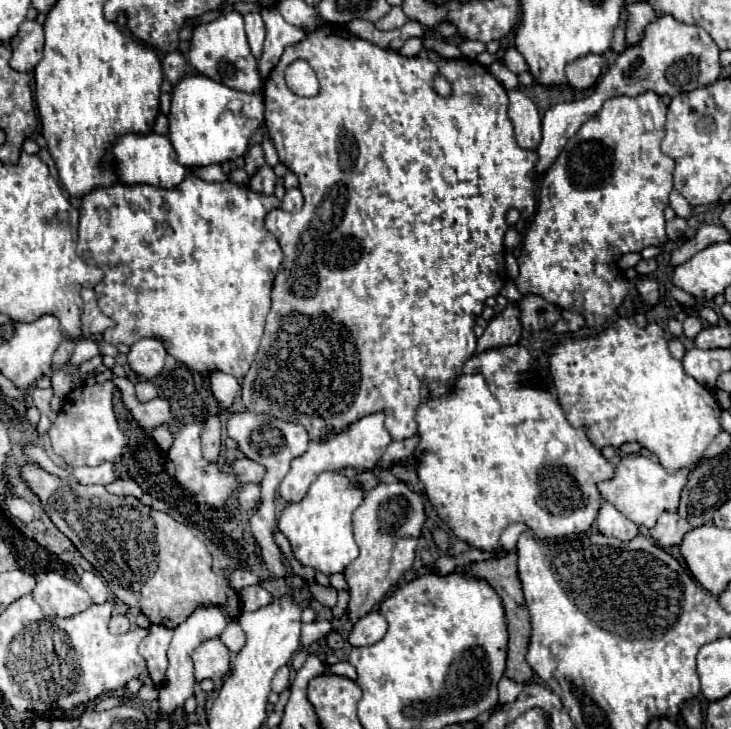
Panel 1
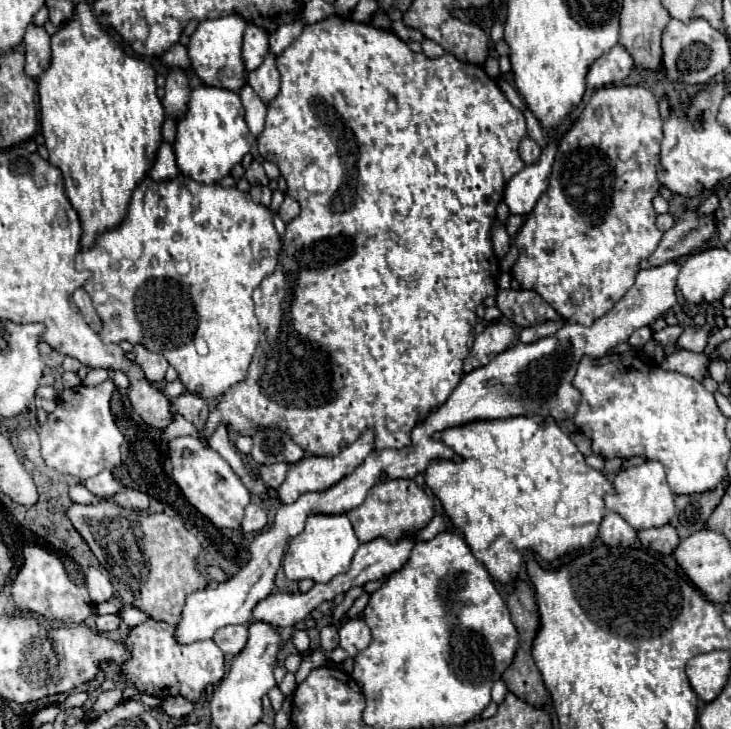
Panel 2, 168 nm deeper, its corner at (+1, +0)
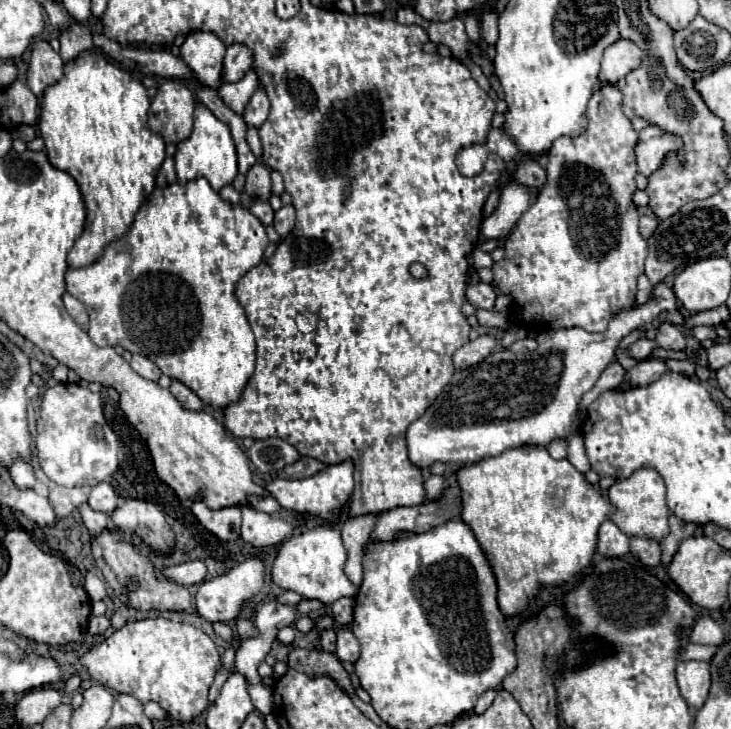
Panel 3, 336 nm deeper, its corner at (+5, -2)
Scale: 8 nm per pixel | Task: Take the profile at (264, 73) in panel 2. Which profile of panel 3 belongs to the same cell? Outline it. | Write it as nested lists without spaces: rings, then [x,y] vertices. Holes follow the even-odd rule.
[[[256,89],[256,93],[252,95],[252,99],[246,105],[246,113],[242,113],[242,119],[248,127],[260,127],[270,111],[270,101],[264,93],[264,89]]]

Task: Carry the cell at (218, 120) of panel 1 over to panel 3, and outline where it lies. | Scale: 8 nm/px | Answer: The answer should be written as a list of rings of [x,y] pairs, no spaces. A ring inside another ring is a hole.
[[[204,105],[196,107],[192,135],[186,141],[178,143],[178,151],[176,151],[174,161],[176,161],[178,183],[186,183],[186,181],[192,181],[198,177],[206,177],[214,191],[220,191],[224,185],[230,185],[238,173],[236,147],[234,147],[230,129],[220,119],[216,119],[214,113],[210,109],[206,109]]]

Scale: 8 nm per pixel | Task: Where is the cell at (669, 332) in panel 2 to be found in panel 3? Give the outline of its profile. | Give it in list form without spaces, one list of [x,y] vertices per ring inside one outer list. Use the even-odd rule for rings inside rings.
[[[638,339],[636,343],[632,343],[628,347],[628,355],[632,359],[636,359],[636,361],[642,361],[642,359],[648,359],[648,355],[652,353],[654,347],[656,347],[654,341],[650,341],[650,339]]]

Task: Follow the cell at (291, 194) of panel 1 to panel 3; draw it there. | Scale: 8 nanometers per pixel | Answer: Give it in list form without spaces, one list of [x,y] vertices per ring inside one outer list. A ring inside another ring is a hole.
[[[284,205],[280,211],[276,211],[274,229],[278,231],[280,237],[290,235],[290,231],[294,229],[294,223],[296,223],[296,215],[294,215],[294,207],[292,205]]]

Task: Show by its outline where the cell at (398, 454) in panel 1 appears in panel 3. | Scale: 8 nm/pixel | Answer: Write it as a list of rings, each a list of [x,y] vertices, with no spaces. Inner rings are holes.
[[[480,335],[478,339],[468,341],[466,345],[462,345],[462,347],[452,355],[454,367],[456,367],[456,369],[466,369],[466,367],[470,367],[470,365],[476,365],[478,361],[482,361],[484,357],[490,355],[492,347],[494,347],[494,337],[490,337],[490,335]]]

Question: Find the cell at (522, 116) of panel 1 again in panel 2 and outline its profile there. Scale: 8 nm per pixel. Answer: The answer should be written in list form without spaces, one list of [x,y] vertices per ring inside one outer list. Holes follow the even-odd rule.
[[[524,137],[522,139],[522,143],[520,143],[520,157],[522,157],[522,161],[526,163],[526,165],[530,165],[530,163],[536,163],[538,161],[538,157],[540,157],[540,145],[532,139],[532,137]]]

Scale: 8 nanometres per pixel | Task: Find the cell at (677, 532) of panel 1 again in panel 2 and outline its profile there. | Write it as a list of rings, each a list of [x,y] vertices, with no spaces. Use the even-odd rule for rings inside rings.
[[[670,523],[662,525],[662,527],[656,527],[656,529],[638,531],[638,537],[640,537],[644,547],[650,547],[652,551],[658,551],[658,553],[664,553],[664,555],[672,553],[680,543],[676,527],[670,525]]]

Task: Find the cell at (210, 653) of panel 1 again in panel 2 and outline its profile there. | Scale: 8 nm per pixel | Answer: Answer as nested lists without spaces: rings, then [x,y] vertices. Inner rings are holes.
[[[148,619],[146,623],[134,627],[124,641],[126,647],[132,651],[132,659],[124,663],[122,669],[142,693],[156,695],[162,699],[164,695],[182,695],[188,701],[198,701],[198,697],[208,685],[218,685],[224,677],[224,655],[210,639],[180,645],[176,643],[175,631],[175,626],[154,619]]]

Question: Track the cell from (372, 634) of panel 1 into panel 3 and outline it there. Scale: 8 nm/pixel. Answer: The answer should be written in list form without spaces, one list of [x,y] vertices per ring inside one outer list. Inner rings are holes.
[[[340,629],[338,631],[338,641],[336,641],[336,655],[340,661],[346,663],[356,663],[360,657],[360,645],[358,639],[350,629]]]

